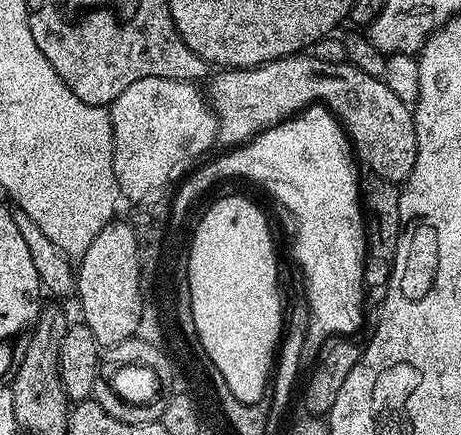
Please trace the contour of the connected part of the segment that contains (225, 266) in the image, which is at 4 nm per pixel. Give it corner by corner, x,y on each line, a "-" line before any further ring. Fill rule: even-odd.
227,194
224,198
219,198
215,203
208,205
209,213
207,218
203,218
199,226
199,238
193,240
193,253
187,257
188,288
191,293
193,323
196,325
197,336
207,353
209,360
216,366
217,372
221,374
229,386
230,392
237,400
245,404
255,404
265,398
269,390
269,375
273,370
273,359
277,354
277,347
281,341
281,327
284,325
283,299
281,297
281,287
279,276
281,265
275,259
275,242
271,239
271,226
267,223
267,218
263,215
263,210
255,202
250,202
247,198
242,198
239,194

